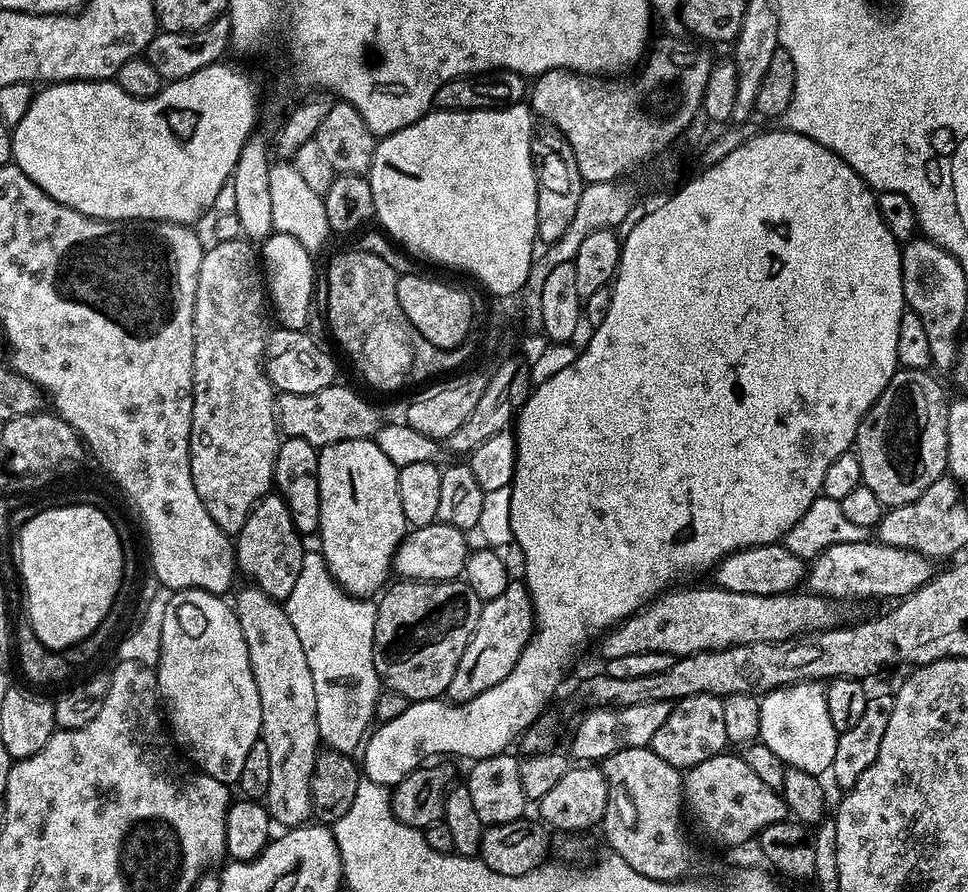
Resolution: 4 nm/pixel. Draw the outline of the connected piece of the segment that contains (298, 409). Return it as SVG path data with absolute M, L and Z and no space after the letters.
M337 382L326 390L318 390L314 394L286 394L279 393L276 402L276 423L285 437L306 438L306 442L313 444L317 450L334 442L347 440L371 440L382 425L382 418L376 413L372 404L367 404L352 388L343 388L343 383Z

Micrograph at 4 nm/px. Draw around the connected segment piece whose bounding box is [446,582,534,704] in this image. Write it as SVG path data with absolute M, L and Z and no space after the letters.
M510 582L498 598L483 601L472 641L458 662L458 670L454 670L454 678L450 678L447 699L454 704L465 704L470 698L478 698L478 694L490 690L490 686L498 686L498 682L514 670L514 662L518 662L533 631L532 599L523 582Z

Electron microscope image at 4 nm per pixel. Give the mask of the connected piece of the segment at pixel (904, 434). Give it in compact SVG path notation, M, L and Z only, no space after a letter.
M900 368L856 431L854 451L862 466L862 482L888 508L915 502L930 482L948 472L949 401L930 373L922 368Z

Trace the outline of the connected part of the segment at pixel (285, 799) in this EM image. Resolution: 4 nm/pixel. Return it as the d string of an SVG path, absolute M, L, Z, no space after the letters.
M247 586L234 599L238 626L242 626L242 638L246 638L246 650L250 654L250 670L254 674L254 686L258 686L258 702L262 702L262 726L260 735L270 753L270 790L266 797L268 815L285 829L295 828L307 821L312 813L311 778L317 756L322 751L318 734L318 698L314 698L314 678L302 650L302 641L294 631L294 625L286 614L281 601L270 598L263 590Z

